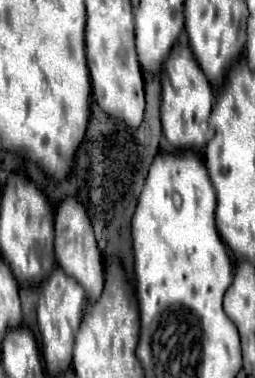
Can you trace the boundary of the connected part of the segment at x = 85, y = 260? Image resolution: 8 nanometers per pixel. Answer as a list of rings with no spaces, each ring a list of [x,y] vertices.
[[[65,198],[57,206],[57,212],[55,212],[55,258],[57,258],[57,264],[61,266],[61,270],[67,276],[75,278],[83,286],[89,302],[93,302],[101,296],[105,264],[103,264],[101,252],[97,250],[91,220],[77,198]]]

